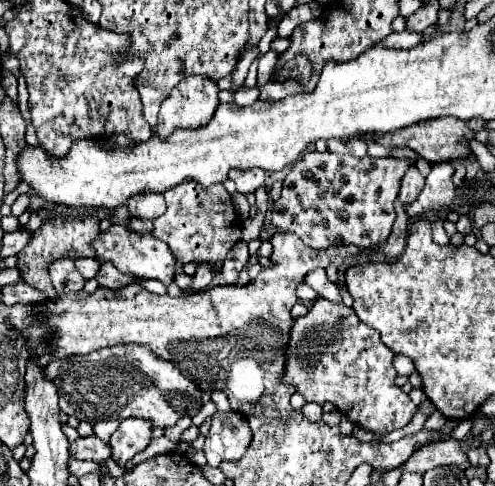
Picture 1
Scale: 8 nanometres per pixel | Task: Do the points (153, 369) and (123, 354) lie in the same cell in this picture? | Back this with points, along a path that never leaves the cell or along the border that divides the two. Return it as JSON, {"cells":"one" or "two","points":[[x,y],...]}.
{"cells":"one","points":[[146,359]]}

